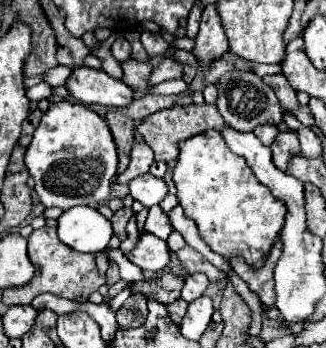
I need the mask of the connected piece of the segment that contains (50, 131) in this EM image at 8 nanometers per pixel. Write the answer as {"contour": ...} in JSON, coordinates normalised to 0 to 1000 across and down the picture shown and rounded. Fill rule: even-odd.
{"contour":[[[184,290],[160,296],[129,330],[98,411],[80,428],[74,468],[110,520],[104,549],[123,578],[141,595],[184,595],[202,606],[233,589],[301,595],[301,583],[331,572],[337,526],[362,480],[362,445],[344,382],[301,325],[245,296]]]}

